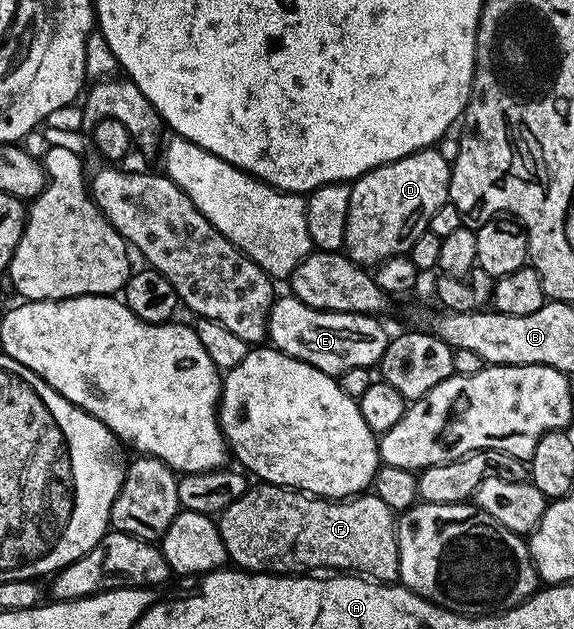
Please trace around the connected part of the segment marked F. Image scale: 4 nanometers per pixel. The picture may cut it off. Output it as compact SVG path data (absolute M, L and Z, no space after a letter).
M255 483L245 495L241 495L241 499L237 499L237 503L229 503L229 507L218 514L217 524L230 564L252 573L303 575L324 565L327 571L350 571L373 581L399 581L399 548L395 534L397 513L385 503L385 499L376 497L371 491L357 497L328 499L284 489L282 485Z

